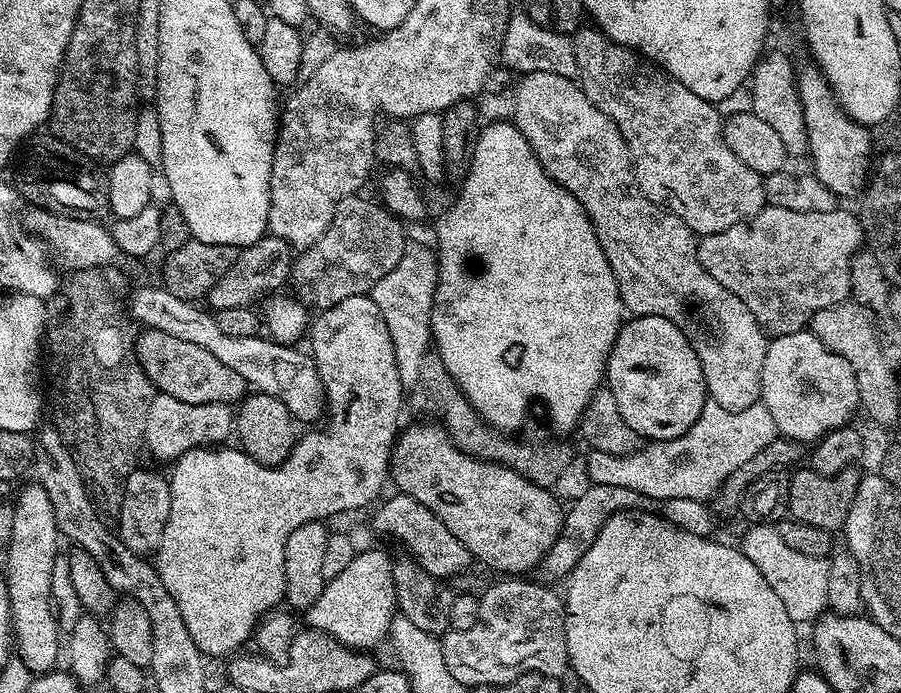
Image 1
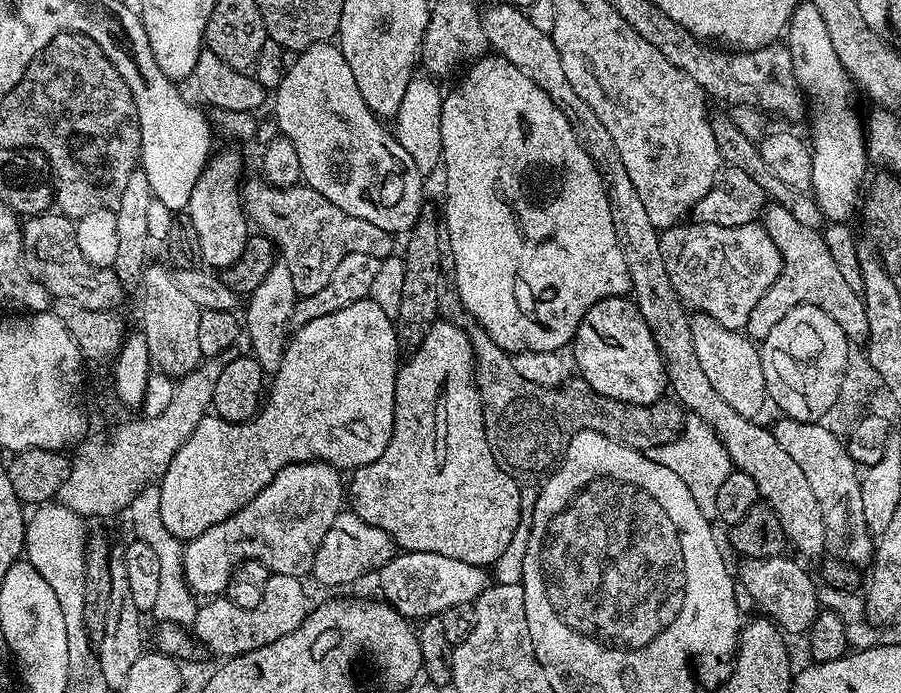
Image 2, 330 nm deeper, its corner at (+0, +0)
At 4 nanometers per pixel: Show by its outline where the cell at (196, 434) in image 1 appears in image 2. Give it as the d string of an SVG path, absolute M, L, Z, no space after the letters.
M149 263L142 273L148 293L144 296L144 313L140 320L144 323L142 331L149 346L151 367L157 373L179 378L190 374L202 363L198 350L198 318L202 309L190 302L190 297L175 285L171 275L167 271L164 273L165 265L161 264Z

